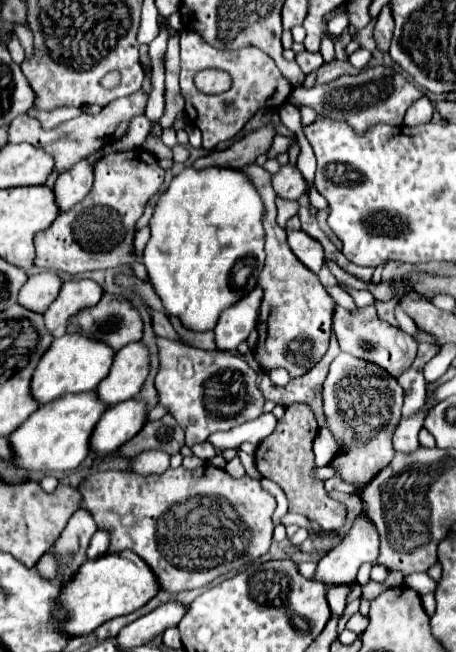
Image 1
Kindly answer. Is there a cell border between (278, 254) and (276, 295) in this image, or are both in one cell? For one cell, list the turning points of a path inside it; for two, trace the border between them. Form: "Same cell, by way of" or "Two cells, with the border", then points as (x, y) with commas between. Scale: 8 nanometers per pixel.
Same cell, by way of (266, 276)

